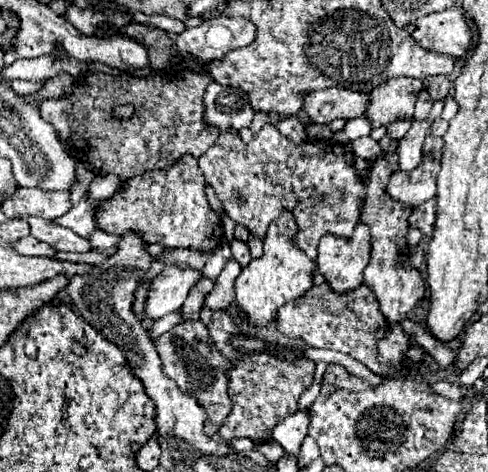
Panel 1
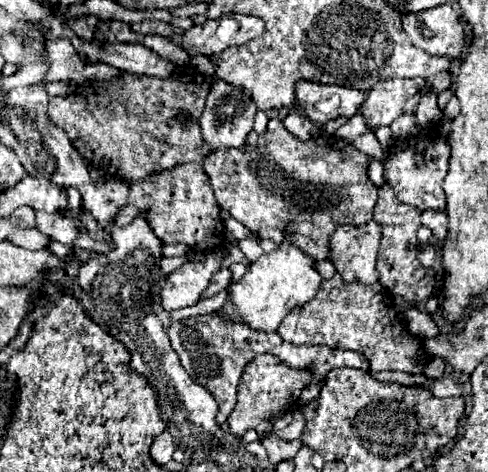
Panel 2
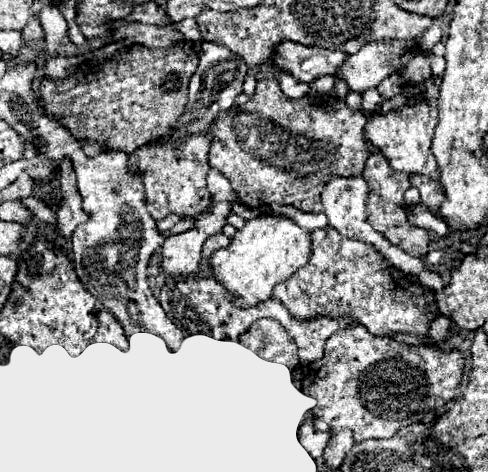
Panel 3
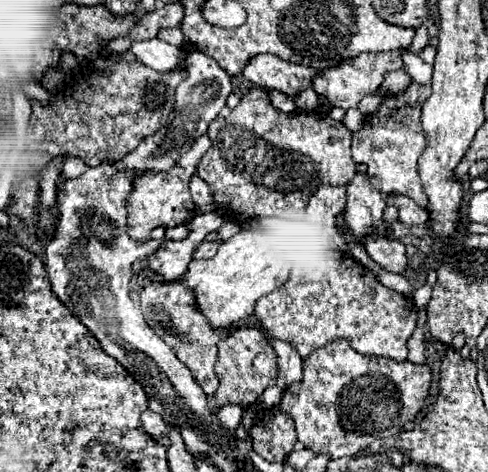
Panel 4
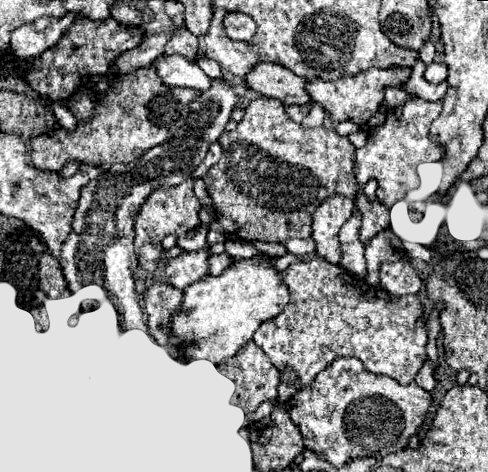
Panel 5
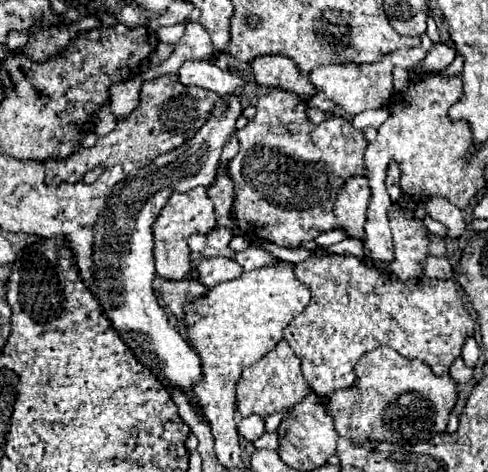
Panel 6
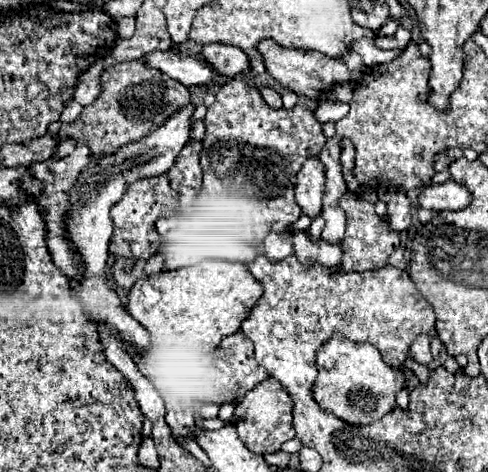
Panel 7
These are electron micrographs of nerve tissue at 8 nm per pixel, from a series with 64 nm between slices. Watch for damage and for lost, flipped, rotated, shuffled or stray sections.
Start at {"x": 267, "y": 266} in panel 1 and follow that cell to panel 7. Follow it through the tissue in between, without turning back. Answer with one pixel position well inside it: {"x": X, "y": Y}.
{"x": 189, "y": 311}

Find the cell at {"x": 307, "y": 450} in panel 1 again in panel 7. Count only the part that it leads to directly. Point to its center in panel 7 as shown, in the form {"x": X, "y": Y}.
{"x": 418, "y": 465}

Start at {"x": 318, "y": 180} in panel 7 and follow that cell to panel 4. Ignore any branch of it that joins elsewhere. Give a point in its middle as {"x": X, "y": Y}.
{"x": 328, "y": 202}

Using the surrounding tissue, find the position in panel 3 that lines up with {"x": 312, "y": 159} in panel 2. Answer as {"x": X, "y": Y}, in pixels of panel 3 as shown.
{"x": 302, "y": 117}

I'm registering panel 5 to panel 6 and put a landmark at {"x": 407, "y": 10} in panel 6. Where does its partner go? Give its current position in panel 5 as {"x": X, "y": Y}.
{"x": 402, "y": 24}

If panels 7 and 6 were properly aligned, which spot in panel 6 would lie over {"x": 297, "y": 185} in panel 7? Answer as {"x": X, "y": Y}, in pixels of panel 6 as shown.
{"x": 336, "y": 197}

